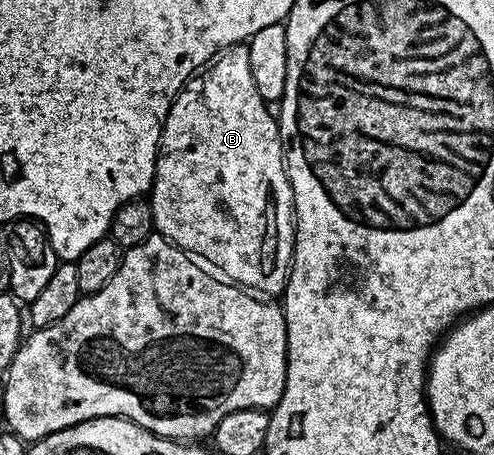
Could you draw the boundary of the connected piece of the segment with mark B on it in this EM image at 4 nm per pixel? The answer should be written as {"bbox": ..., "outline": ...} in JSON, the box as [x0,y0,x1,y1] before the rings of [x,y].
{"bbox":[148,43,294,297],"outline":[[[237,43],[234,47],[228,47],[201,74],[191,78],[174,98],[166,124],[162,126],[162,138],[158,141],[158,160],[154,166],[154,186],[148,195],[154,218],[154,231],[157,234],[163,239],[170,240],[175,247],[181,247],[183,251],[197,257],[203,264],[211,268],[219,267],[214,269],[221,272],[229,282],[262,297],[281,296],[290,276],[290,262],[294,260],[294,244],[290,242],[290,190],[286,179],[282,179],[282,163],[278,151],[280,136],[282,135],[278,131],[277,118],[272,114],[266,100],[260,97],[260,93],[256,93],[256,81],[252,81],[252,68],[248,62],[246,43]]]}

